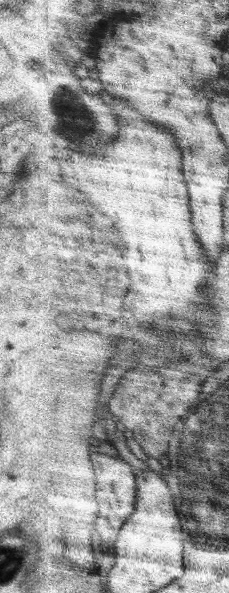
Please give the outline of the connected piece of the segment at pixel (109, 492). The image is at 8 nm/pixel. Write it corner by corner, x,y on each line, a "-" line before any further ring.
95,453
93,455
93,463
97,469
97,479
99,479
99,503
101,503
101,513
97,519
97,531
103,537
105,535
105,545
115,545
119,539
119,531
123,529
123,525
129,521
129,517
135,513
135,505
139,501
139,470
133,467
133,463
129,463
129,459
123,459
120,456
109,457
103,453

